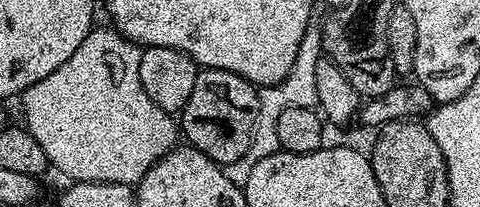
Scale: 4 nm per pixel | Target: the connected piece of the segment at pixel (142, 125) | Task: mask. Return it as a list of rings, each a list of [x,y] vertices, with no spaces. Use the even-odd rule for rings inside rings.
[[[95,27],[76,47],[72,59],[60,63],[52,75],[44,75],[40,83],[32,83],[20,95],[22,109],[26,112],[24,128],[44,147],[44,155],[51,166],[54,165],[70,177],[71,182],[91,181],[92,183],[124,183],[137,186],[141,177],[170,149],[180,141],[180,129],[175,118],[165,113],[144,91],[140,83],[140,59],[142,49],[129,41],[123,33],[113,27]]]

